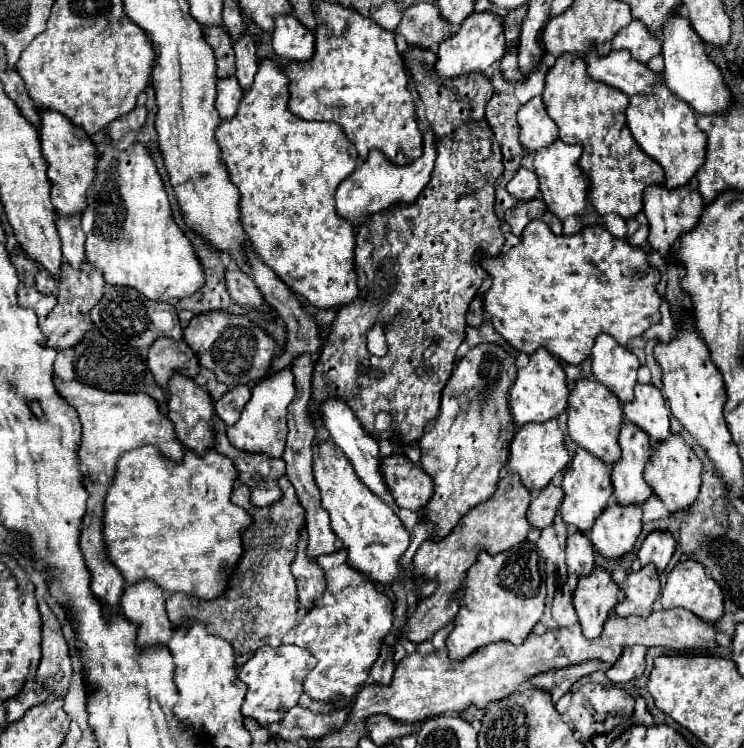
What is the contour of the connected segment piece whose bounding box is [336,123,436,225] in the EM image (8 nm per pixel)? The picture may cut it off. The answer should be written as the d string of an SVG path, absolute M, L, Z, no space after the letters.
M420 123L420 129L424 133L424 155L420 159L416 159L410 165L400 167L384 159L384 155L378 153L376 149L372 149L368 159L360 163L354 169L354 173L340 183L336 191L336 211L342 219L350 221L352 225L362 225L370 219L372 213L380 213L386 207L396 205L396 203L414 203L418 199L418 195L430 181L434 161L436 161L436 137L426 127L426 123Z

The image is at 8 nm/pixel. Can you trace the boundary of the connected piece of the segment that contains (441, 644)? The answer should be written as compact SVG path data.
M452 620L433 635L431 642L436 650L445 649L445 640L447 639L448 634L452 631L453 627L454 621Z

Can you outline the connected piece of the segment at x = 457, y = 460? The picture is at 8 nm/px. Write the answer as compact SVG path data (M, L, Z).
M476 345L462 357L446 387L442 389L440 415L418 441L422 449L422 469L434 479L432 501L424 507L428 521L436 525L434 535L446 537L454 525L474 507L486 503L494 493L500 471L508 461L510 441L516 433L508 409L508 391L516 379L514 357L500 345Z

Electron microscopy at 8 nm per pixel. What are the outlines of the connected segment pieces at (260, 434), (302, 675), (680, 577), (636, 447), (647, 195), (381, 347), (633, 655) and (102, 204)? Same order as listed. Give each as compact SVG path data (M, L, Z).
M284 367L268 377L264 377L260 383L252 387L252 397L246 403L240 419L228 427L228 439L234 447L250 451L250 453L266 453L270 457L282 457L288 427L286 427L286 415L288 405L292 403L296 389L294 389L294 375L290 367Z
M264 645L264 647L260 647L254 653L254 657L248 659L240 667L238 677L248 685L242 713L246 717L256 719L262 727L268 727L270 723L278 723L290 707L298 705L298 699L304 693L302 683L314 667L316 667L316 657L298 645L280 645L280 647Z
M688 559L688 561L678 563L668 573L666 585L662 589L662 605L664 605L664 609L672 609L672 607L688 609L688 611L696 613L700 619L704 619L708 623L716 623L724 615L724 593L718 587L718 583L708 575L708 571L704 571L704 565Z
M624 423L620 431L622 457L612 469L612 487L616 503L622 507L644 505L652 497L652 487L644 481L644 467L650 463L650 439L632 423Z
M690 183L676 187L676 189L668 189L664 185L646 187L644 189L644 215L650 225L650 237L648 237L650 247L658 249L662 255L668 255L668 251L676 243L678 235L690 231L698 223L702 209L704 209L704 199Z
M378 325L378 327L372 327L372 331L368 331L368 349L370 353L374 355L386 355L386 339L384 339L384 329Z
M642 645L626 647L622 657L606 671L606 677L612 683L626 683L638 679L644 673L644 655L646 655L646 647Z
M112 139L106 141L98 163L96 175L88 189L88 205L82 213L82 231L86 233L86 259L104 273L110 285L136 287L152 301L172 301L192 295L204 285L202 263L182 229L174 223L170 201L158 175L156 163L146 145L134 143L128 151L118 151Z

